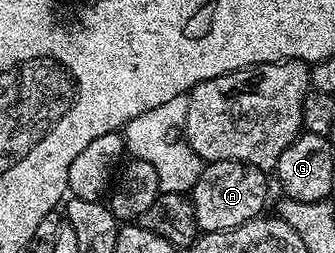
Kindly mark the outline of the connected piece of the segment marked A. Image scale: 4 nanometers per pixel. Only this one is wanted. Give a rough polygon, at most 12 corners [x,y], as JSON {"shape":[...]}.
{"shape":[[206,163],[191,189],[198,229],[231,230],[266,211],[270,177]]}

